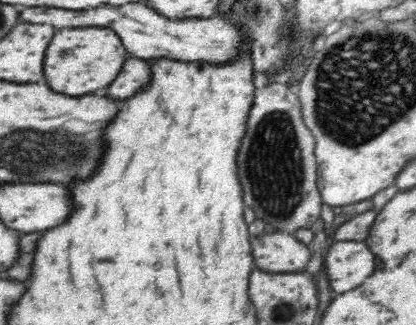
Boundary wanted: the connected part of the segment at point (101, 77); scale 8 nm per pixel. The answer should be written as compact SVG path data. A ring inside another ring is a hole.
M87 27L87 29L61 29L51 39L45 55L45 77L53 91L65 95L87 95L107 87L123 67L123 45L115 31Z

